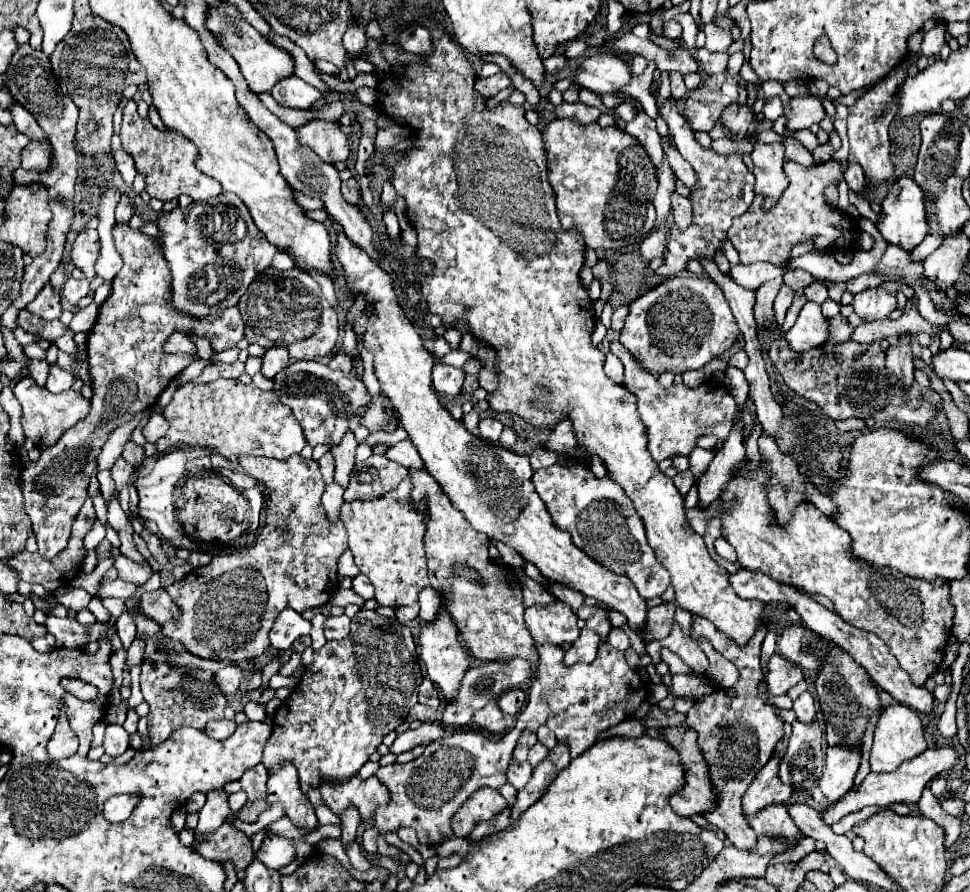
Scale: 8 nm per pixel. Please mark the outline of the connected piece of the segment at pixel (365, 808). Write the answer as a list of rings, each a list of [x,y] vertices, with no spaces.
[[[372,774],[368,780],[360,780],[360,776],[352,776],[348,780],[336,782],[336,780],[322,780],[318,784],[318,790],[322,794],[322,800],[326,806],[338,814],[342,808],[348,808],[354,804],[362,816],[362,820],[370,820],[374,816],[374,808],[378,804],[384,804],[390,800],[388,788],[378,780],[376,774]]]

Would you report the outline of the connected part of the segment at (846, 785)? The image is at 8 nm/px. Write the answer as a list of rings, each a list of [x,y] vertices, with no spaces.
[[[828,746],[826,750],[826,770],[818,780],[820,790],[826,794],[828,804],[840,800],[846,792],[850,792],[854,784],[856,770],[860,766],[862,750],[858,746]]]

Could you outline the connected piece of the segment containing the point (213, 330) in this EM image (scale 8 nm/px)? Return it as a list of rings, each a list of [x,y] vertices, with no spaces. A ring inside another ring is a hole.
[[[114,224],[112,228],[114,234],[114,246],[118,254],[122,256],[122,268],[112,280],[112,294],[106,298],[106,302],[98,310],[98,320],[94,328],[88,332],[88,364],[90,364],[90,376],[92,376],[92,408],[90,414],[68,428],[64,436],[50,448],[44,448],[40,454],[40,460],[36,464],[26,462],[22,470],[22,492],[26,500],[26,514],[32,520],[32,530],[38,538],[38,554],[46,560],[54,558],[60,554],[66,544],[68,536],[72,530],[72,522],[76,514],[80,512],[84,500],[86,500],[86,490],[90,482],[90,474],[96,468],[96,458],[100,454],[102,444],[108,440],[110,432],[118,428],[120,424],[128,422],[136,412],[142,412],[158,400],[162,390],[170,384],[174,376],[178,376],[188,364],[192,364],[190,354],[182,356],[168,356],[162,352],[162,346],[174,332],[182,332],[184,336],[198,336],[206,338],[212,346],[212,352],[222,352],[226,348],[234,348],[238,340],[244,338],[244,324],[240,318],[238,308],[224,308],[220,314],[210,314],[204,318],[194,318],[188,314],[178,312],[172,306],[172,276],[170,268],[166,264],[166,258],[162,254],[162,244],[154,236],[146,236],[140,230],[132,230],[128,224]]]

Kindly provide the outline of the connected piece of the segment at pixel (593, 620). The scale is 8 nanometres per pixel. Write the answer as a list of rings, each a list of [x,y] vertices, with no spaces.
[[[600,606],[598,612],[594,612],[588,620],[586,620],[586,626],[588,628],[594,628],[594,632],[598,632],[602,636],[602,642],[606,642],[606,634],[608,630],[612,630],[612,624],[608,620],[608,614],[606,614],[606,608]]]

